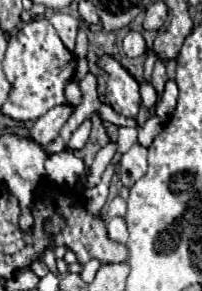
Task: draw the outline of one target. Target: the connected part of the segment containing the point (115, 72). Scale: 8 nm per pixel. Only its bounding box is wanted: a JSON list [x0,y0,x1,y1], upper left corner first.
[97,55,141,117]

